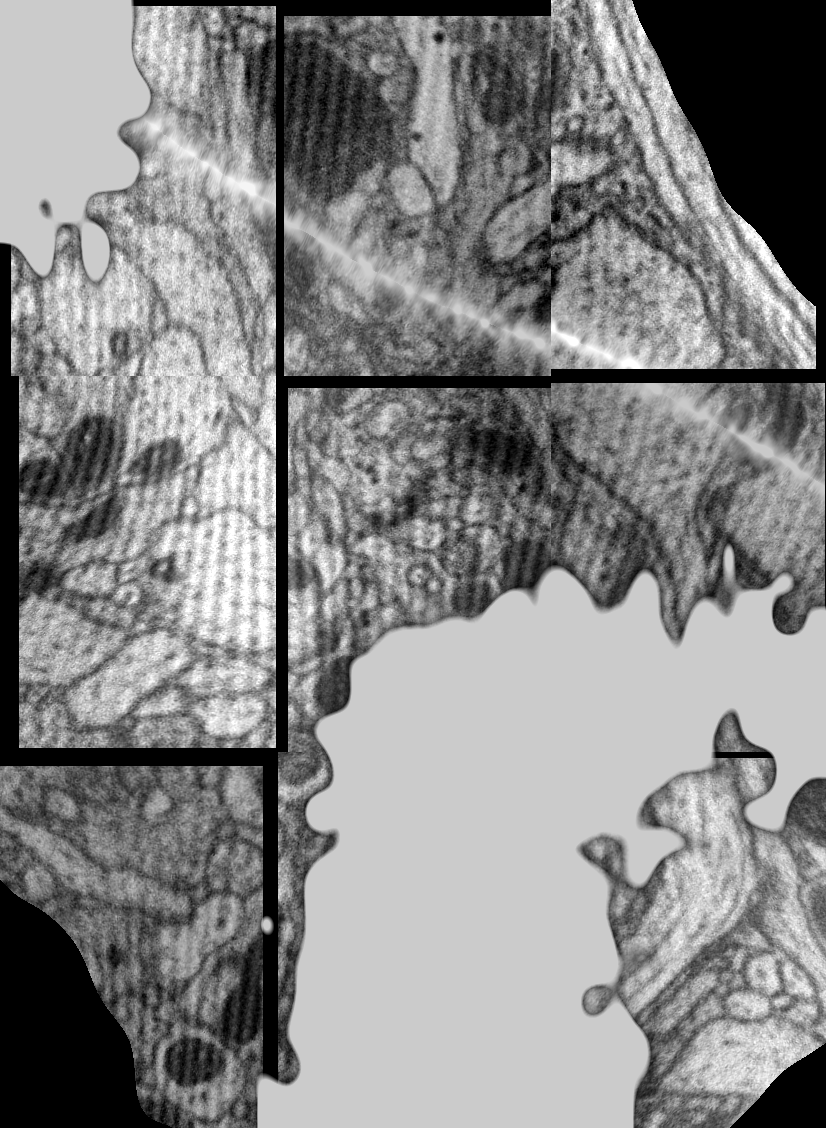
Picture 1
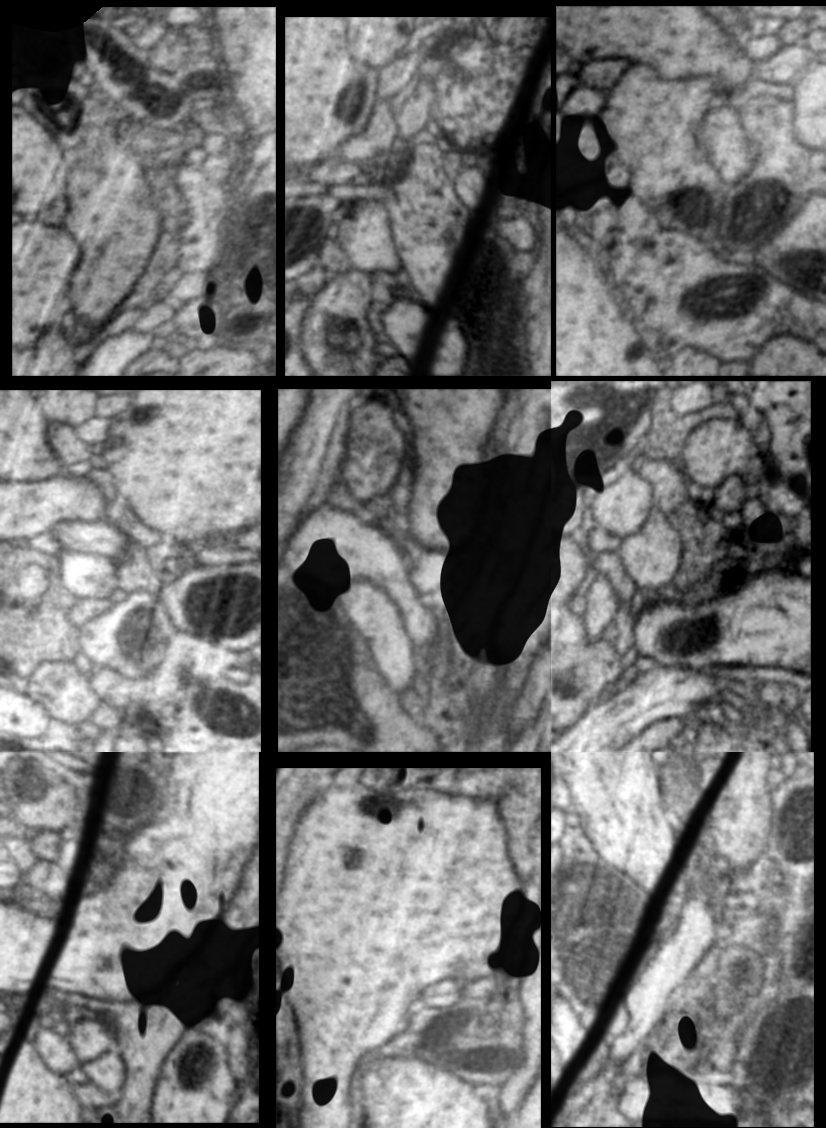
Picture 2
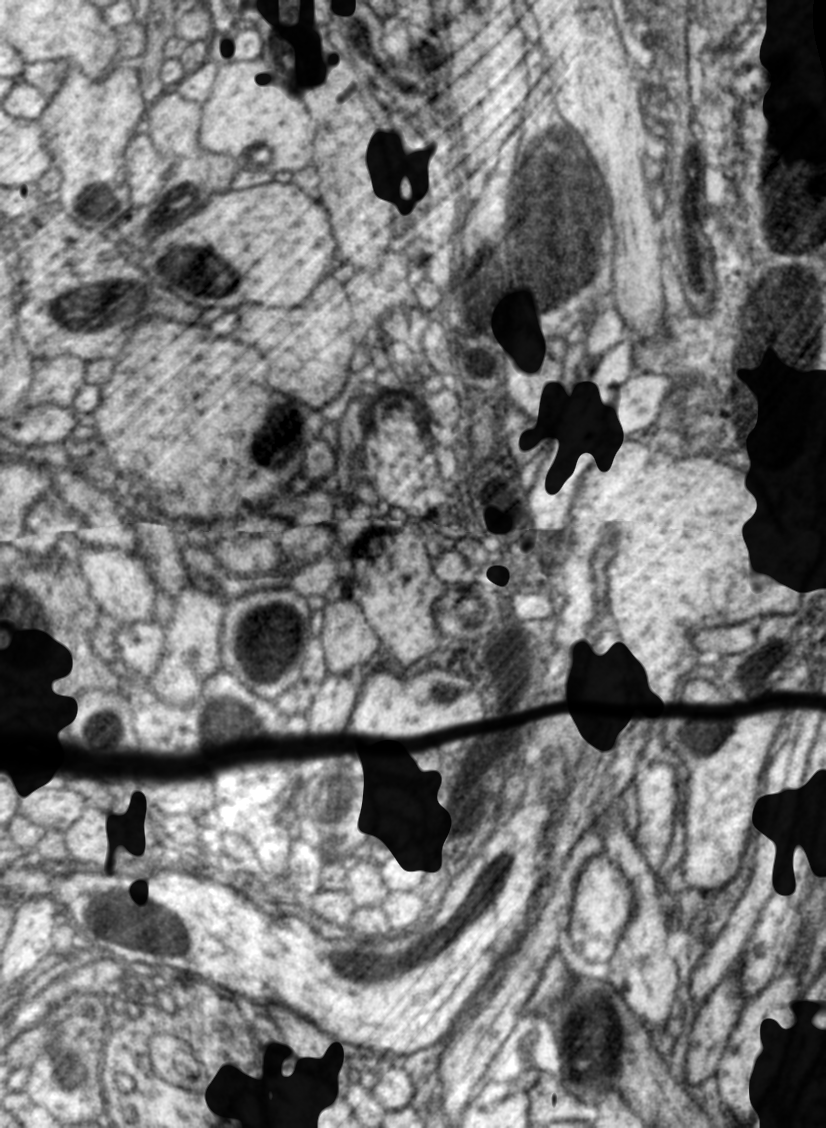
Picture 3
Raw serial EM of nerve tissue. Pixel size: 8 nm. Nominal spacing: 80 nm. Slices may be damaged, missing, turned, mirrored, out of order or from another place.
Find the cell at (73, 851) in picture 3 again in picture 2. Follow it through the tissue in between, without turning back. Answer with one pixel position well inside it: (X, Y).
(653, 555)

